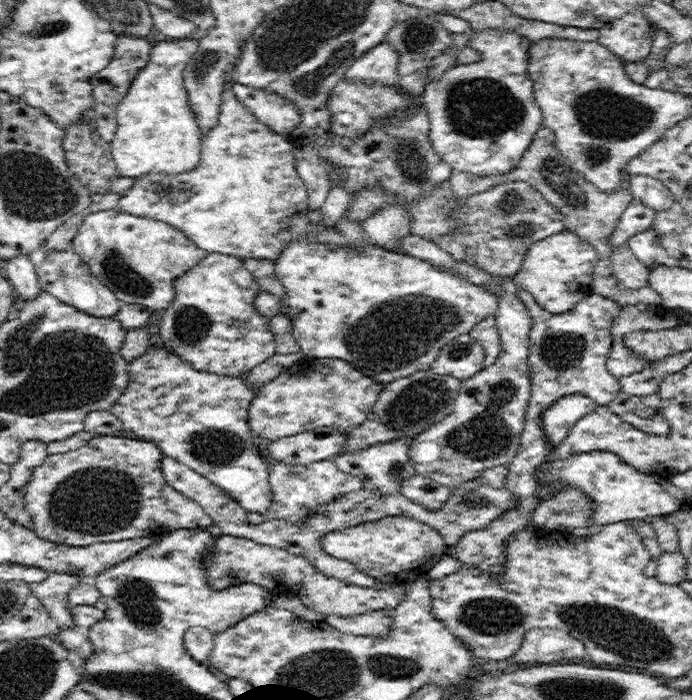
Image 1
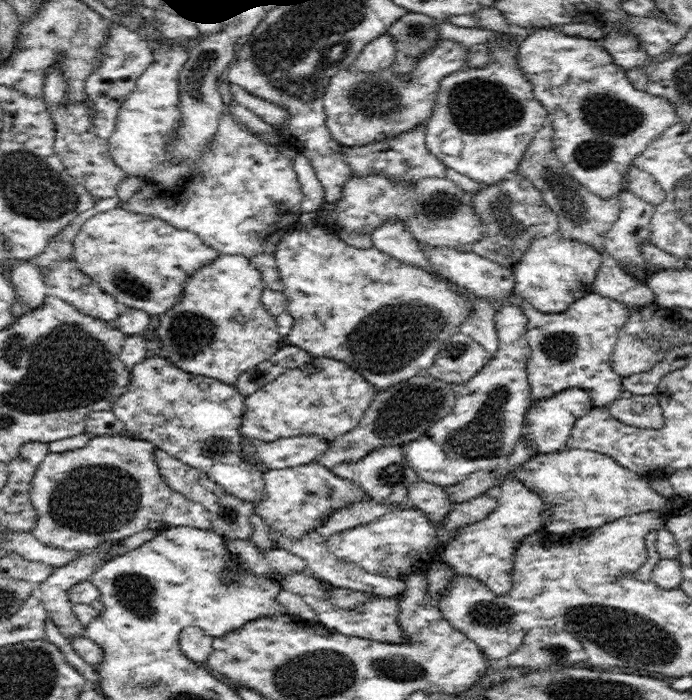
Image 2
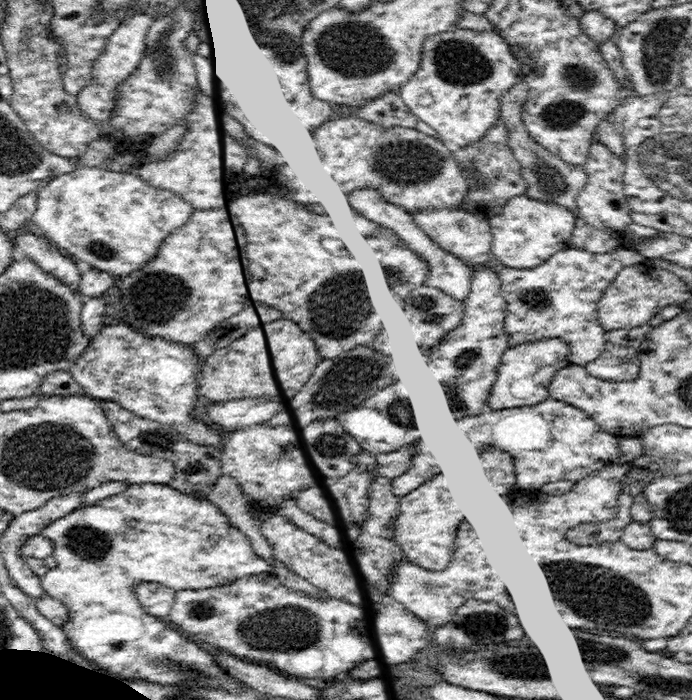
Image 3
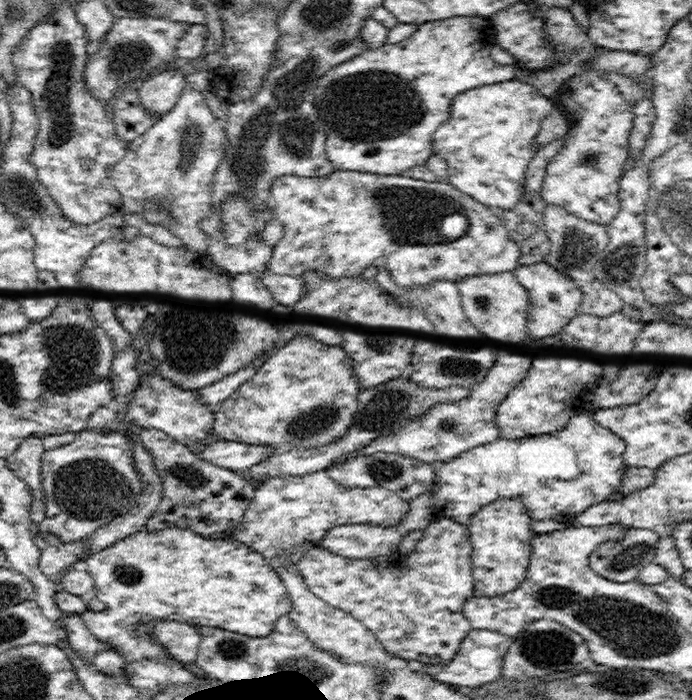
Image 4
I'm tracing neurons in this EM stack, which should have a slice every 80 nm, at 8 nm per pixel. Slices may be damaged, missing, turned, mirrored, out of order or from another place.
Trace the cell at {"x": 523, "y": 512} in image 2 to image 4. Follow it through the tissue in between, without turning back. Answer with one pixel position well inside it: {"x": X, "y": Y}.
{"x": 502, "y": 534}

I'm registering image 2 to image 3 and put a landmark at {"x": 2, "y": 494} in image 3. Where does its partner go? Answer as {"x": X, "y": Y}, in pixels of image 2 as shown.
{"x": 50, "y": 536}

